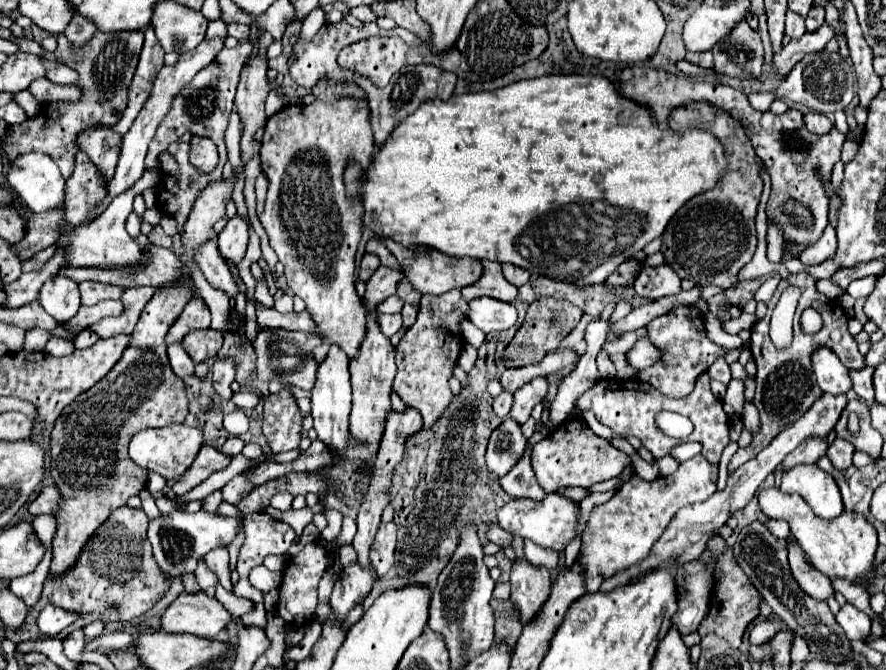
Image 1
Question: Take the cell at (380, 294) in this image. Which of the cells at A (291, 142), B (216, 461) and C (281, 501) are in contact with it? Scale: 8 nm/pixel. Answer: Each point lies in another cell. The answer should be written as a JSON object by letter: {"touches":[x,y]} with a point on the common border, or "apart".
{"A":{"touches":[363,307]},"B":"apart","C":"apart"}

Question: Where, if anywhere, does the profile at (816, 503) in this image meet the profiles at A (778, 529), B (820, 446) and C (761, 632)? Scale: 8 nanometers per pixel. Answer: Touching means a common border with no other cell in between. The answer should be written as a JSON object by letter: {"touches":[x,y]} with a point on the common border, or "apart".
{"A":"apart","B":{"touches":[798,464]},"C":"apart"}

